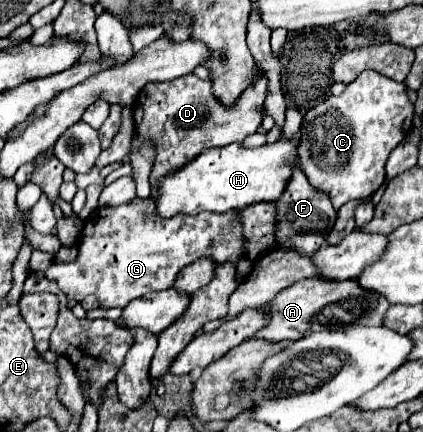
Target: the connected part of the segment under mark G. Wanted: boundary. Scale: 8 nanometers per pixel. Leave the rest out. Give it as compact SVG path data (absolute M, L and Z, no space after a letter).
M134 199L118 207L94 209L84 223L82 235L84 239L78 249L76 261L70 265L52 263L52 267L46 271L46 277L54 279L70 299L82 301L86 295L96 295L100 301L100 307L126 307L126 303L130 303L136 297L172 287L178 271L200 257L210 257L210 259L216 259L218 263L228 261L232 265L238 265L238 261L246 257L246 239L242 235L240 211L228 211L228 213L204 211L196 217L178 213L174 217L164 219L154 213L154 203L150 199L146 201Z

